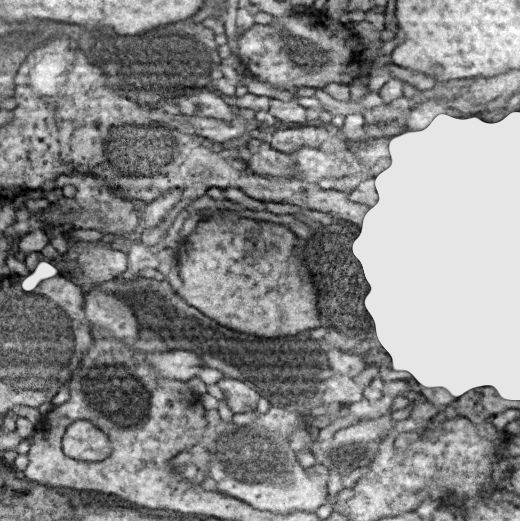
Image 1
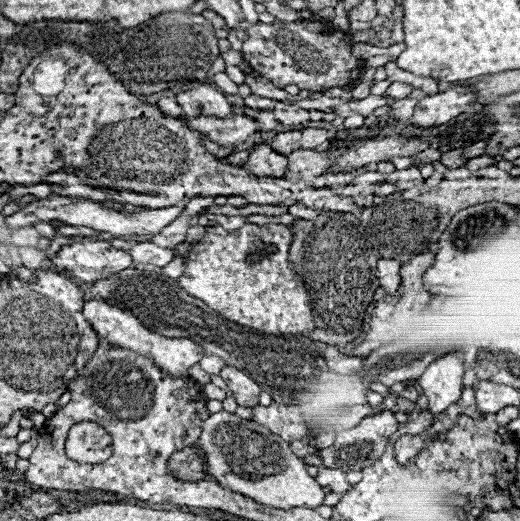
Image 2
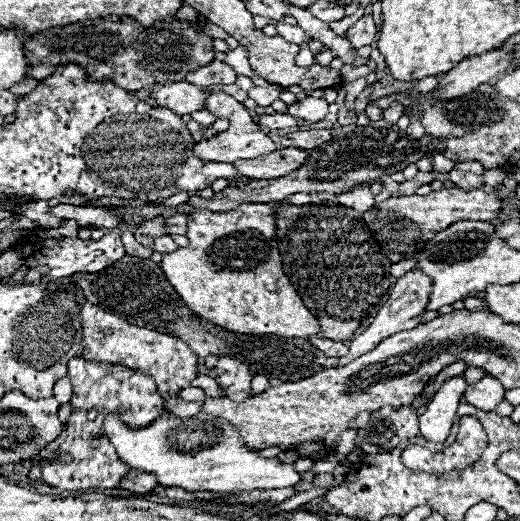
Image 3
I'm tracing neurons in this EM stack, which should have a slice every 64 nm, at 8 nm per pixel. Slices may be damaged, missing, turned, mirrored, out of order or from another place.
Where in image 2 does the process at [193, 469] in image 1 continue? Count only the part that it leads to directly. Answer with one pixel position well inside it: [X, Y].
[186, 464]

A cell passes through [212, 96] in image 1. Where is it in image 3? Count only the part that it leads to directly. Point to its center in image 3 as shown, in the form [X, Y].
[181, 97]

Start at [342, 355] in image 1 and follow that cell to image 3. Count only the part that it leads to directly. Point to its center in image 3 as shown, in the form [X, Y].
[334, 349]

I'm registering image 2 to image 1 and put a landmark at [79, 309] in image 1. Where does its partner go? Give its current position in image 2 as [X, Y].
[82, 307]

